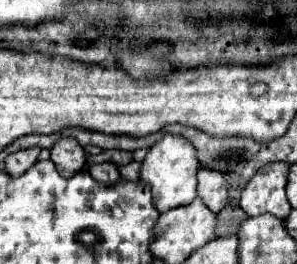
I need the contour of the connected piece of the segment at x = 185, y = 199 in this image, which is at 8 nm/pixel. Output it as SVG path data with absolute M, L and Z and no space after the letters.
M165 135L161 141L157 141L141 161L141 181L145 181L151 187L153 193L153 205L159 213L167 209L175 209L181 205L189 205L197 197L197 151L189 141L185 141L179 135Z

